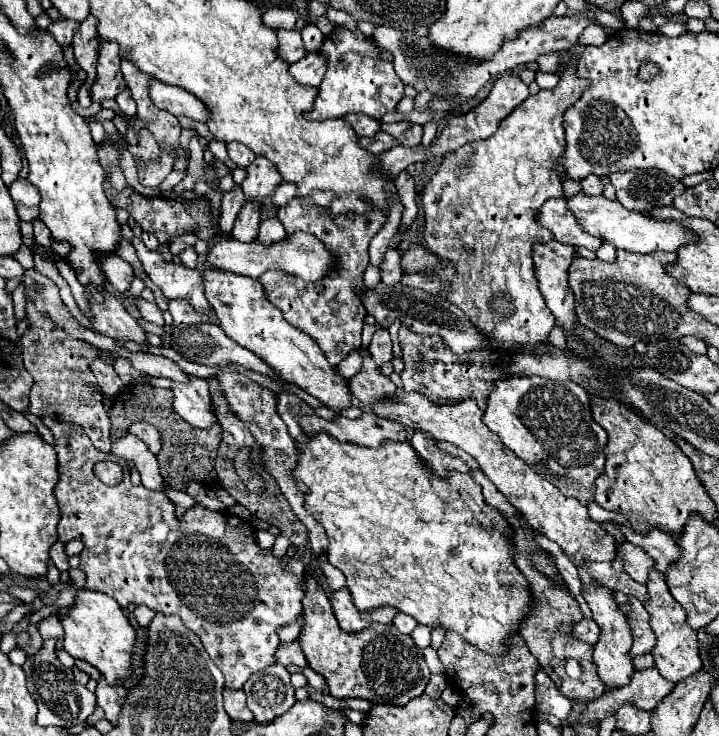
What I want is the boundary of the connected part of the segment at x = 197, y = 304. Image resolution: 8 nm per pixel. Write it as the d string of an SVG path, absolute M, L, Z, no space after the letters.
M135 237L131 243L137 249L137 257L143 263L145 273L163 291L167 299L183 299L197 313L209 313L211 305L205 299L203 279L197 269L187 269L173 261L165 261L157 251L149 251L139 237Z

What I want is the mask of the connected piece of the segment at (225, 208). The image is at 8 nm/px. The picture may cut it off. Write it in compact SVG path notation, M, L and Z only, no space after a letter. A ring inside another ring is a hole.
M235 185L235 189L231 193L223 193L223 199L221 199L221 231L229 233L233 229L233 221L241 209L241 203L243 203L245 195L241 191L241 185Z

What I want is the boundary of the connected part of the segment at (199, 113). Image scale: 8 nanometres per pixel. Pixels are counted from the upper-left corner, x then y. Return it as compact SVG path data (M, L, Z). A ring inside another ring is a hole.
M151 81L149 93L151 93L153 103L159 109L165 109L177 117L189 117L189 119L203 121L203 123L207 123L207 119L211 117L211 111L207 109L207 105L203 101L199 101L199 97L195 97L193 93L179 89L175 85Z

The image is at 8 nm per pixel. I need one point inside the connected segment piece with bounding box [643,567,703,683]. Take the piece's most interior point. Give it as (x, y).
(676, 653)

